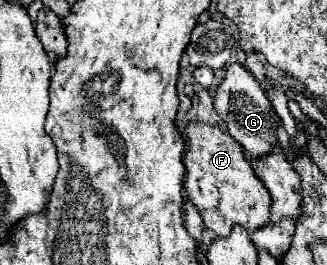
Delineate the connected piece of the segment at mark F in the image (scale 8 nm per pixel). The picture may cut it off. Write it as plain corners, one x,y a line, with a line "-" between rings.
190,123
186,127
188,151
184,155
186,179
184,189
190,203
198,209
204,225
218,237
228,237
234,225
256,231
270,221
272,197
266,185
256,177
240,143
236,143
218,125

